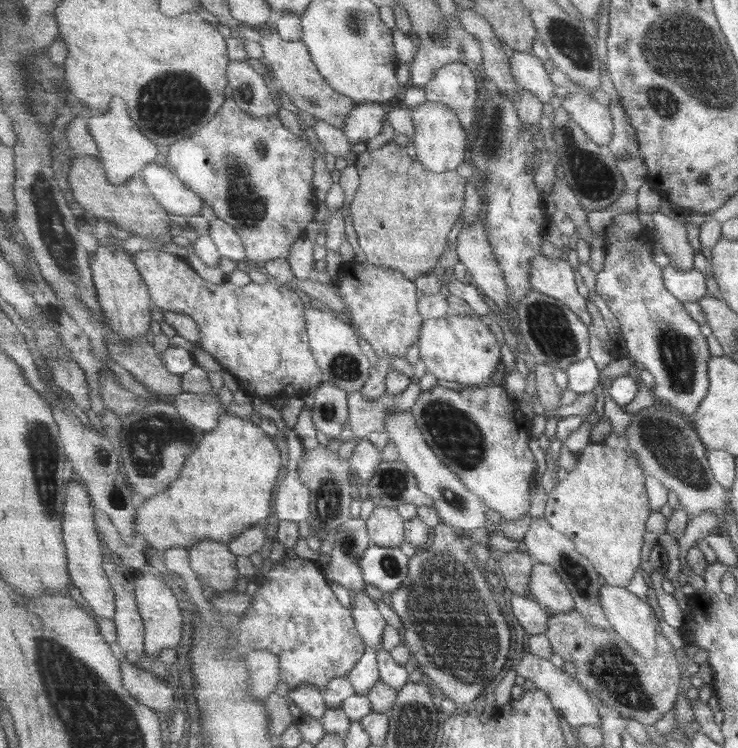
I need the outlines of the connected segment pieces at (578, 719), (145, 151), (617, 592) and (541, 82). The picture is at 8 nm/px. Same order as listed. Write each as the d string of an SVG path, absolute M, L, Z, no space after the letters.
M527 652L521 658L520 663L514 667L514 671L516 675L522 676L526 680L527 686L546 693L551 704L558 709L569 727L593 725L600 730L600 718L589 693L575 679L566 675L561 668L555 667L548 659L542 659Z
M115 96L115 100L111 102L111 110L107 114L102 113L101 116L93 116L93 118L89 116L87 126L99 147L99 160L103 162L111 184L125 184L132 176L143 174L145 167L159 154L157 144L151 142L147 136L143 136L143 132L131 120L123 98L119 96Z
M606 583L600 584L598 595L599 606L609 621L611 630L615 631L641 658L649 660L655 656L655 635L659 628L657 626L658 620L653 611L654 606L635 597L625 587L611 586Z
M513 51L510 63L519 86L536 96L541 104L548 103L555 86L545 73L542 61L533 53Z

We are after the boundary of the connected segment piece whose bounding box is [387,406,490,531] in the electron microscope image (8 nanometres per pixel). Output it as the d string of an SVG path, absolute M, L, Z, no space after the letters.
M393 406L394 412L388 416L387 428L389 438L399 449L401 462L407 466L417 477L420 488L433 500L442 522L452 526L458 531L477 530L483 528L487 522L487 510L490 508L482 498L471 492L466 484L459 480L455 472L449 468L435 454L434 449L427 444L422 429L418 427L412 409L400 410Z

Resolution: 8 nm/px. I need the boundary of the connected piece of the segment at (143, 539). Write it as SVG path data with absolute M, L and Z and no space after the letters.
M223 412L219 426L213 431L206 431L195 452L185 462L181 476L171 484L171 488L149 497L137 509L136 532L139 532L139 545L165 551L177 547L187 549L202 540L213 540L227 545L245 530L257 526L259 520L269 518L279 474L281 452L273 444L272 437L265 434L259 425L251 423L247 417Z

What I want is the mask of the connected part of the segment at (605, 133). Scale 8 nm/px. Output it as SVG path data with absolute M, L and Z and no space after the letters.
M579 91L568 93L561 98L560 107L595 144L605 147L611 141L612 122L607 106Z

